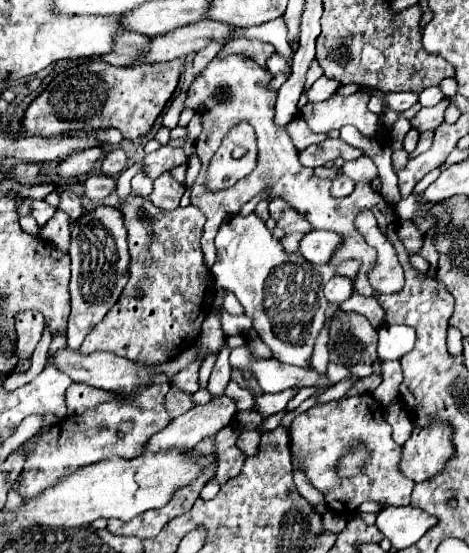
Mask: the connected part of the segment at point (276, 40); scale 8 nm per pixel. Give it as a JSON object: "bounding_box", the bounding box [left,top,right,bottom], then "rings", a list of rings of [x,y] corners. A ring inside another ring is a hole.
{"bounding_box":[233,17,292,62],"rings":[[[282,17],[258,26],[239,28],[234,32],[233,39],[240,37],[271,43],[277,52],[282,53],[286,62],[289,62],[292,58],[292,50],[287,38],[287,28]]]}

